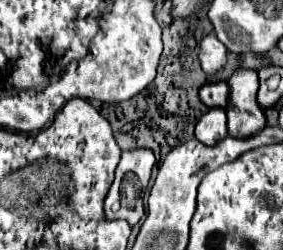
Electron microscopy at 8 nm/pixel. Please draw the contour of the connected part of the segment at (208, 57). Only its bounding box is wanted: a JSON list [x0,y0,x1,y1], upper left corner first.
[199,33,227,75]

